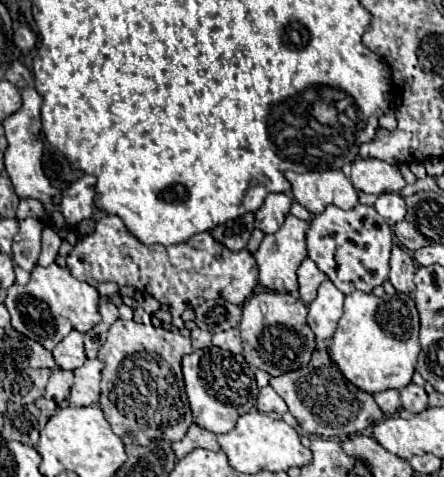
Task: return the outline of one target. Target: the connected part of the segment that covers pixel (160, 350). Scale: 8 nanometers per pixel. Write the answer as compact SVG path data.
M118 319L108 333L106 343L102 345L98 359L104 363L102 369L102 395L100 407L112 425L112 431L128 445L146 445L152 439L166 439L166 441L180 441L186 435L186 429L194 423L192 411L184 391L184 379L180 371L180 359L184 353L190 353L192 345L188 337L178 333L166 331L162 327L144 325L136 321L122 321Z

